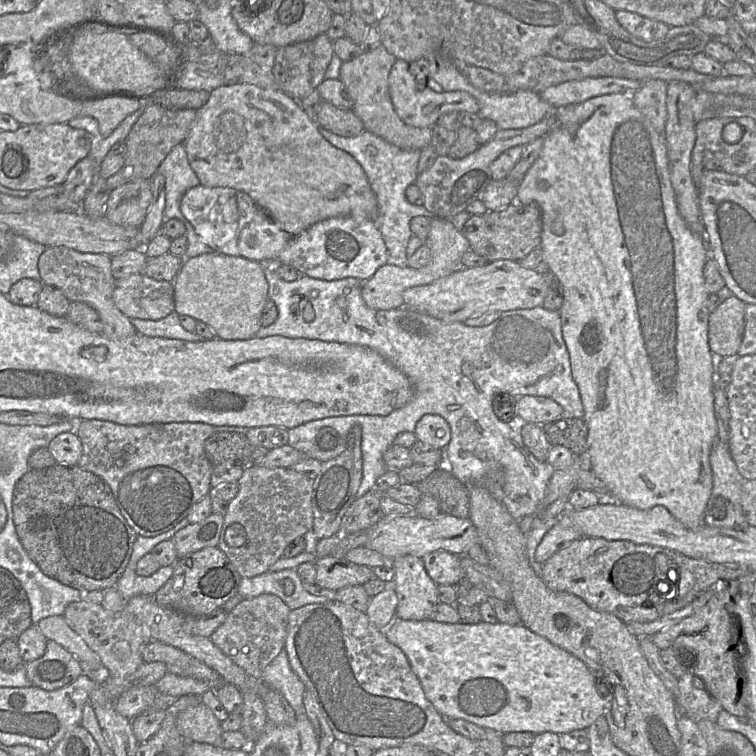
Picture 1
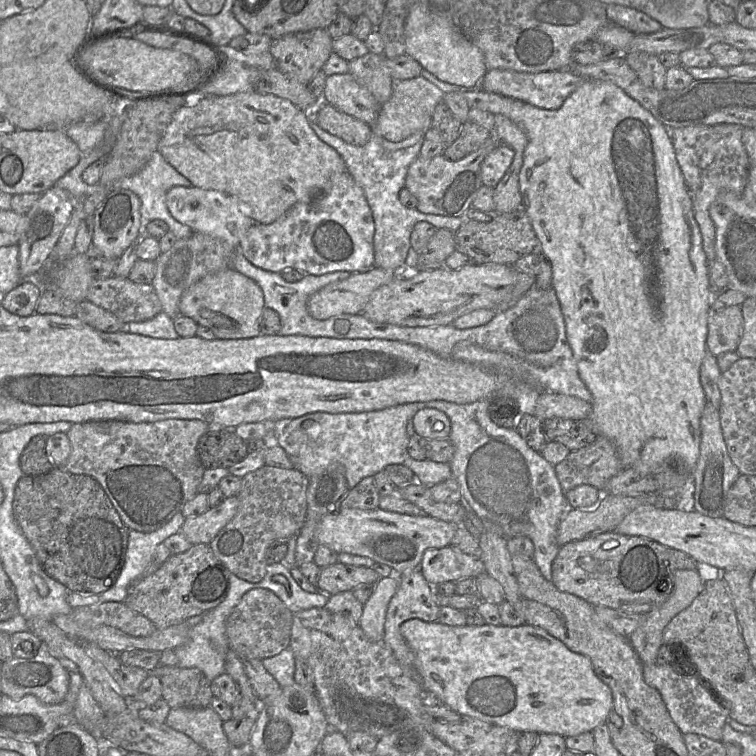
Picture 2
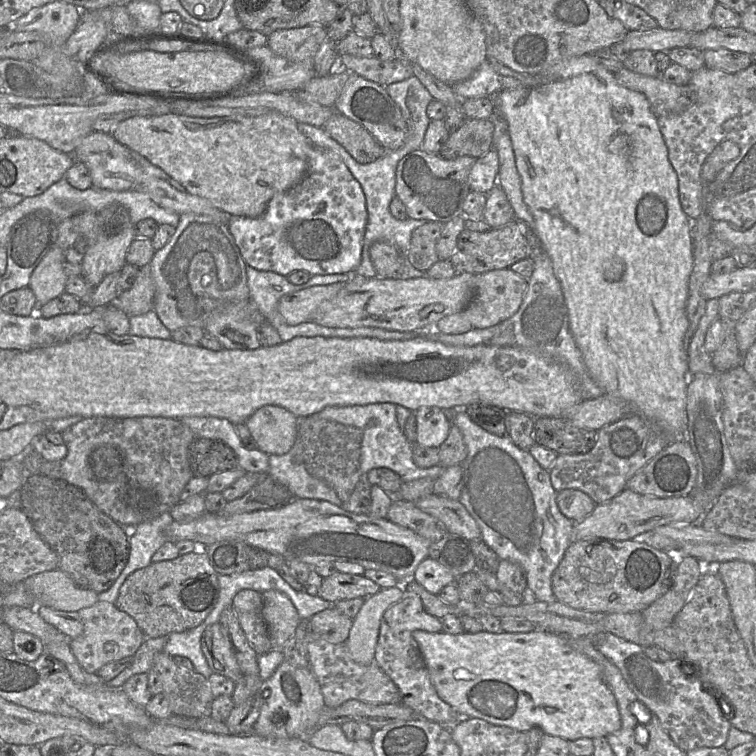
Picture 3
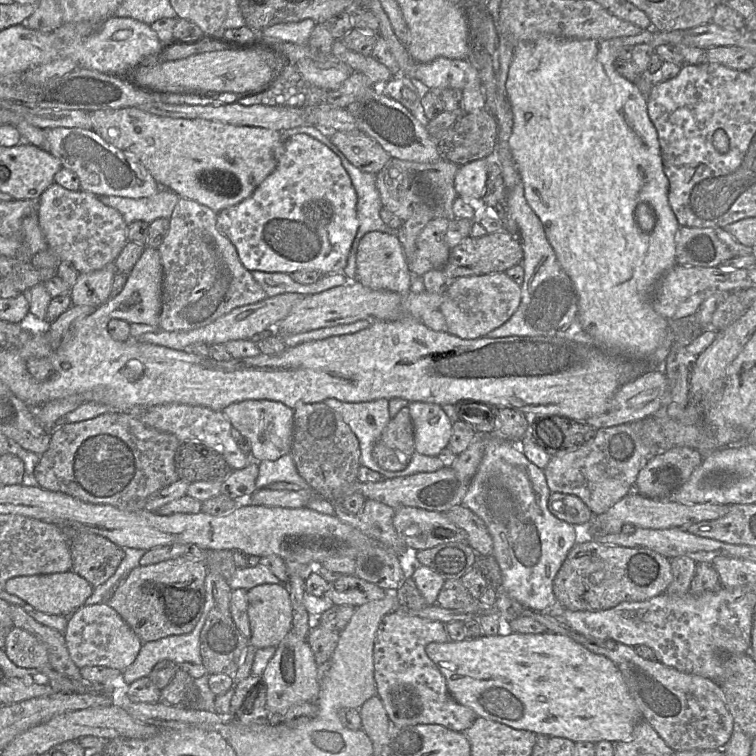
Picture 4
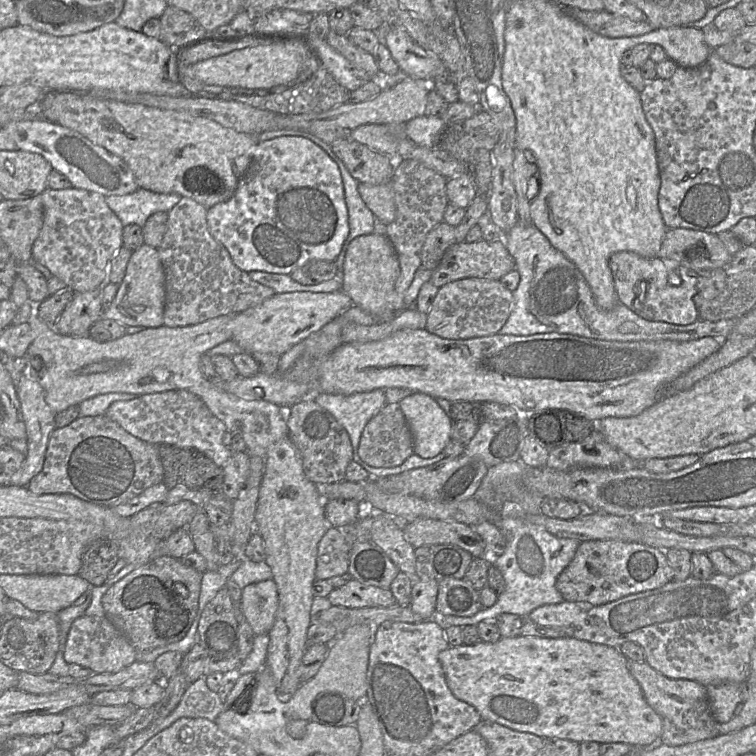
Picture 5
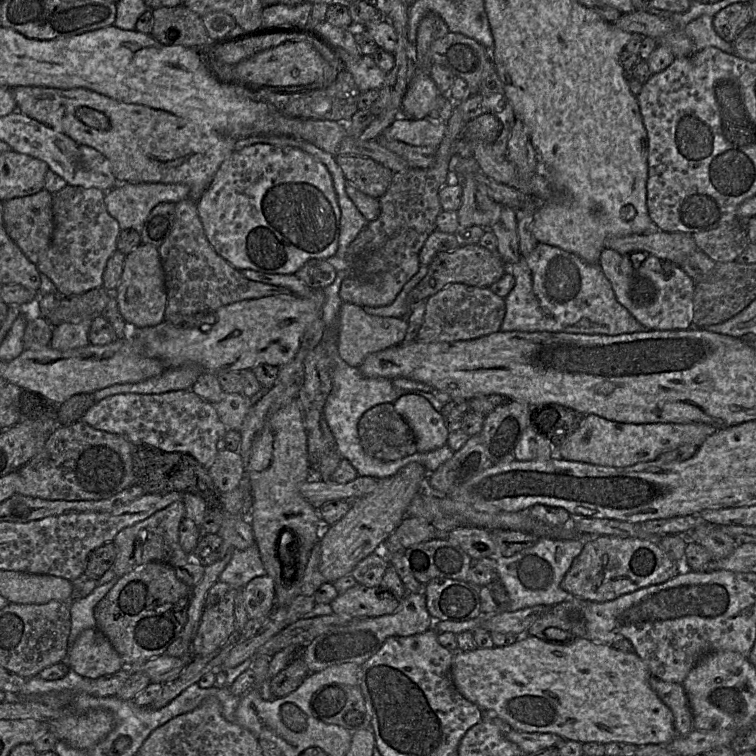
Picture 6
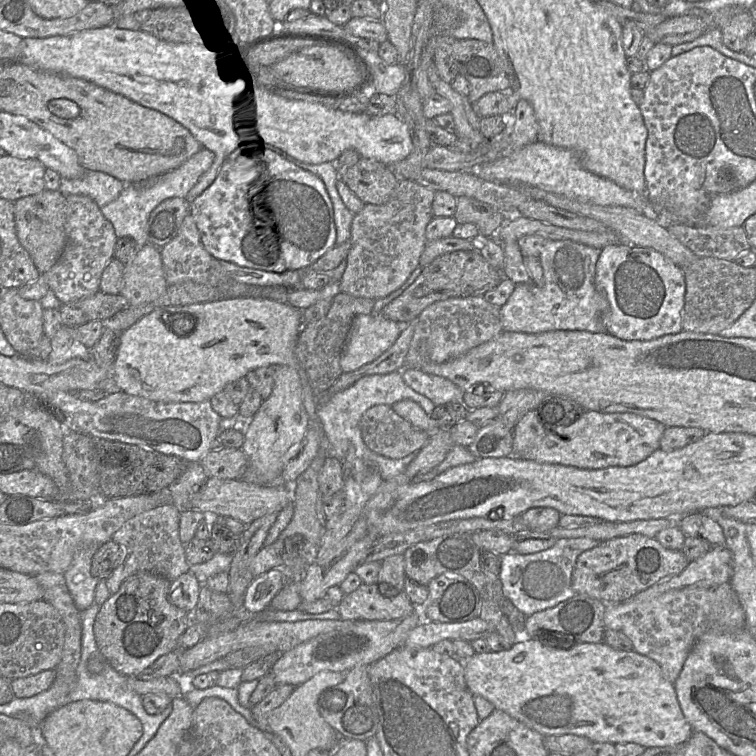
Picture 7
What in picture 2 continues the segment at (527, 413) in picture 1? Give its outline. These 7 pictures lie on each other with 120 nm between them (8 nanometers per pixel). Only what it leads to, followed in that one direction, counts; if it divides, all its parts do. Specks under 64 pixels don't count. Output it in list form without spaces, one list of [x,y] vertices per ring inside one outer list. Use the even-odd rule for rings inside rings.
[[[541,392],[536,400],[534,416],[539,420],[562,418],[581,420],[589,418],[592,403],[574,396]]]

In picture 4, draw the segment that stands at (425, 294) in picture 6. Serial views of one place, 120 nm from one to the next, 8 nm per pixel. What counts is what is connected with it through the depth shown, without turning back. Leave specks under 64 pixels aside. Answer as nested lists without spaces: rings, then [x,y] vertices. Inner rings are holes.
[[[503,229],[482,237],[467,236],[464,238],[458,245],[450,249],[448,261],[442,270],[452,281],[464,276],[505,272],[507,269],[521,264],[522,259],[523,250],[519,239]]]

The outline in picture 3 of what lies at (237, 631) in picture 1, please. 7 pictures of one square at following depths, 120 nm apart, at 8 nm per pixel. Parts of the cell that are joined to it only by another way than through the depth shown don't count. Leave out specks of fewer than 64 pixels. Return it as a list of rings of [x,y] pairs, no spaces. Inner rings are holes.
[[[250,589],[239,591],[231,606],[244,636],[258,655],[272,650],[262,606],[262,594]]]

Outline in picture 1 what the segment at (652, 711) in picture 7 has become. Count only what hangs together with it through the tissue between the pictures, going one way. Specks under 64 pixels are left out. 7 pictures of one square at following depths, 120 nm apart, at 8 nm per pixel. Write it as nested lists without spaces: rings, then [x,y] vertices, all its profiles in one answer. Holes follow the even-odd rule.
[[[394,617],[388,628],[380,630],[406,655],[426,698],[445,719],[463,719],[502,735],[511,732],[565,734],[587,729],[605,712],[605,699],[585,663],[522,623],[451,624]]]

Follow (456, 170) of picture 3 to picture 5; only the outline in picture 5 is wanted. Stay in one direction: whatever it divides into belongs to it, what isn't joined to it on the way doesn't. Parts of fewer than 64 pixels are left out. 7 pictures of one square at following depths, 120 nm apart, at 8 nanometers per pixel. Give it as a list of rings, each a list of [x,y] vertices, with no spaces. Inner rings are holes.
[[[391,180],[380,185],[359,183],[358,192],[377,219],[386,225],[394,221],[396,205]]]

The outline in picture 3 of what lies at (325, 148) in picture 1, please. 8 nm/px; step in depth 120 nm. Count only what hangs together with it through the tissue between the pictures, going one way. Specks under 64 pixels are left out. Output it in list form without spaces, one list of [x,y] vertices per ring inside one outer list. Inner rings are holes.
[[[275,112],[255,117],[230,115],[200,118],[177,114],[134,116],[119,122],[111,135],[117,142],[181,183],[186,192],[209,200],[230,216],[250,218],[261,216],[276,194],[289,190],[302,180],[313,146],[300,132],[295,119]]]

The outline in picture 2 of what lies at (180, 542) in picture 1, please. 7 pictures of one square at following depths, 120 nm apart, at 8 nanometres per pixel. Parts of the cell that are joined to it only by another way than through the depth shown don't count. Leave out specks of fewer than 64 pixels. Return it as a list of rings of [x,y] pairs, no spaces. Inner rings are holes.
[[[236,496],[226,498],[219,506],[208,508],[203,514],[185,518],[180,533],[192,544],[209,544],[226,526],[238,510]]]

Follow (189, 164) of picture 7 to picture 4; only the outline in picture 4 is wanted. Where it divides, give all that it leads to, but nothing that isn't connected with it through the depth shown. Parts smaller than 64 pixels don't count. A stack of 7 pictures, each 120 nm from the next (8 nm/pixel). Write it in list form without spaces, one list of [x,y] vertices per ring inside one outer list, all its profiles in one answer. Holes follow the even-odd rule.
[[[161,188],[155,195],[144,198],[120,196],[98,196],[100,201],[117,210],[127,225],[135,221],[150,224],[158,218],[170,219],[180,197],[168,189]]]

